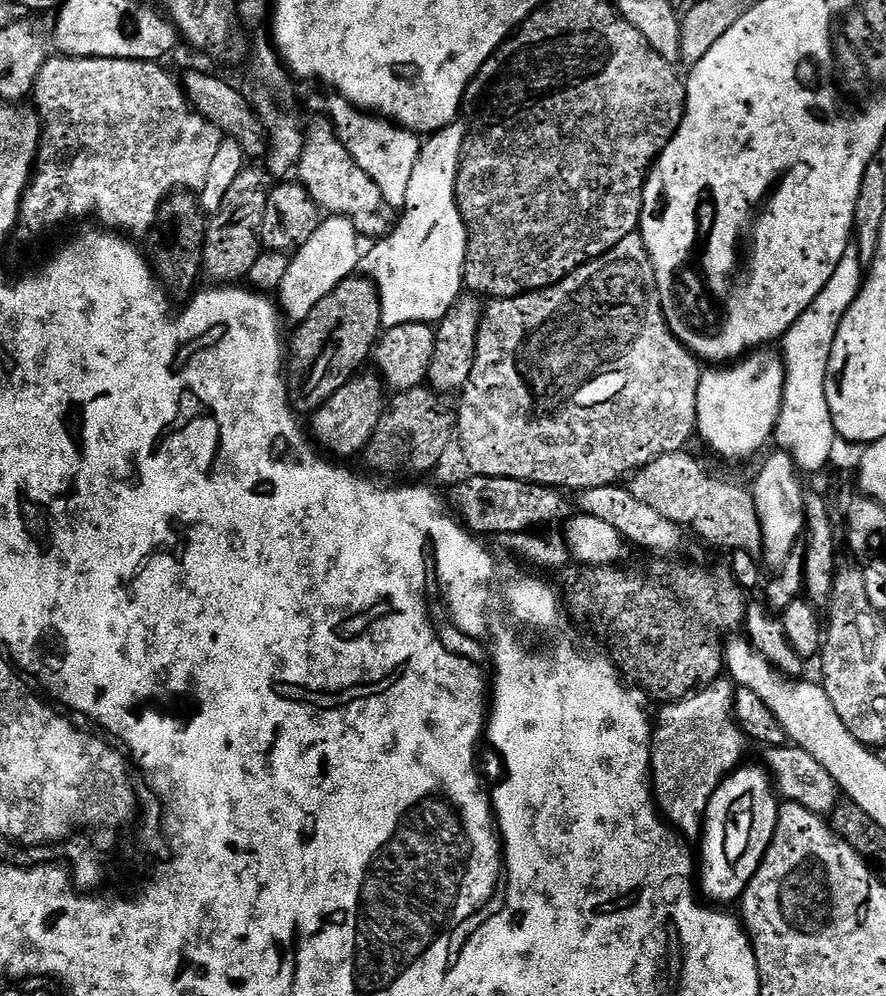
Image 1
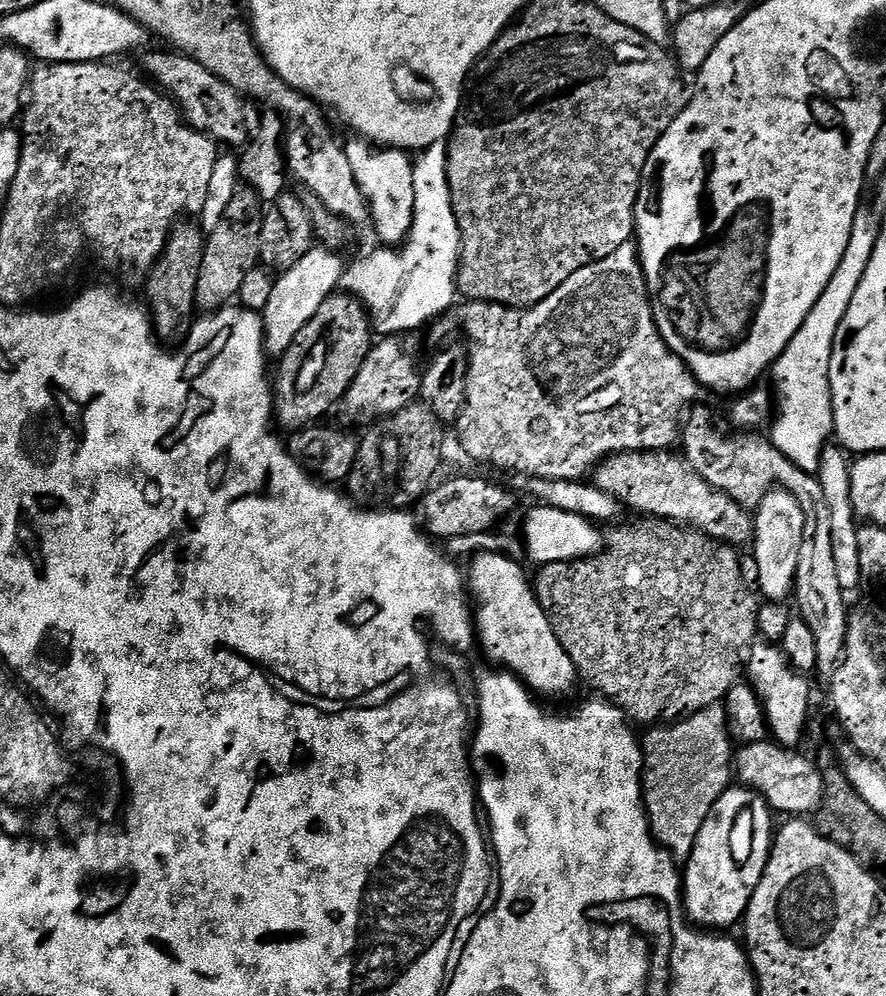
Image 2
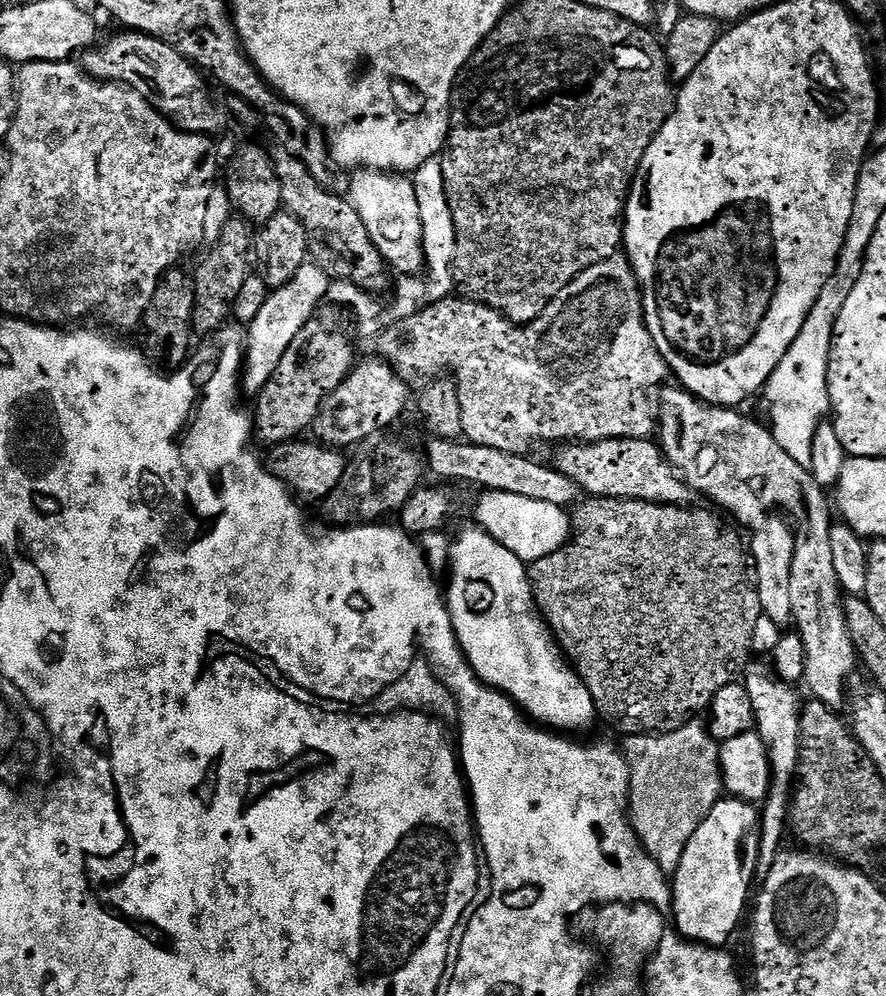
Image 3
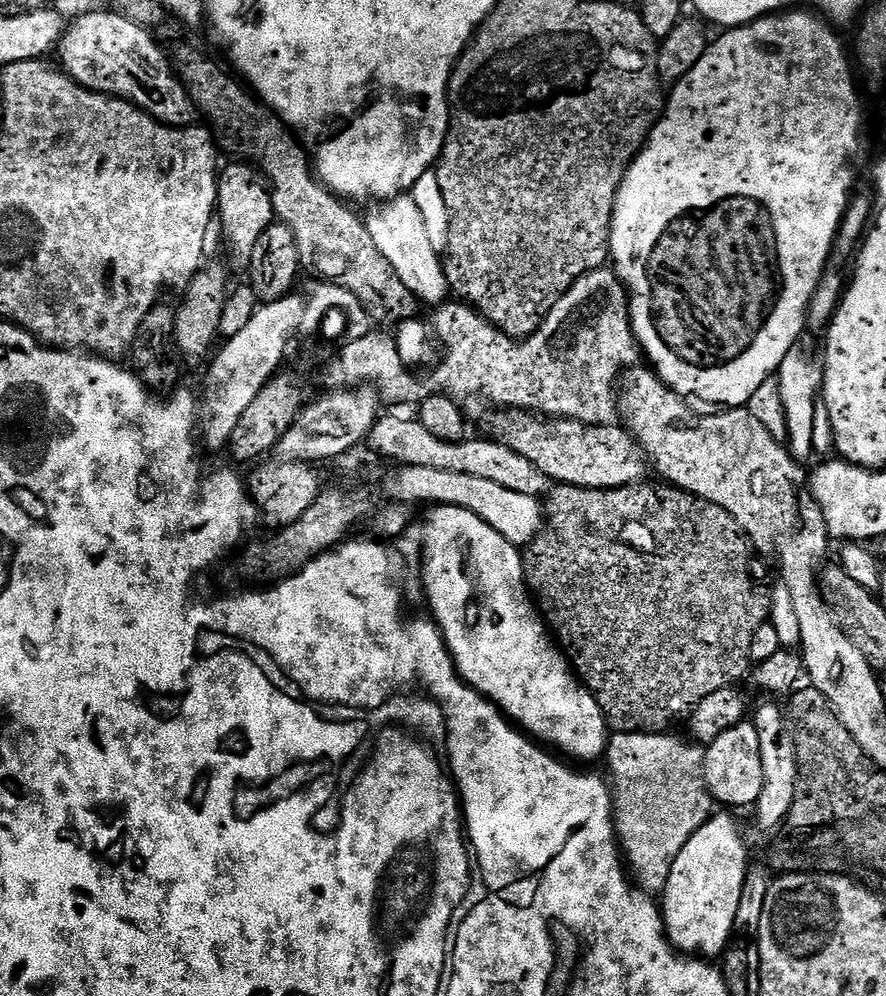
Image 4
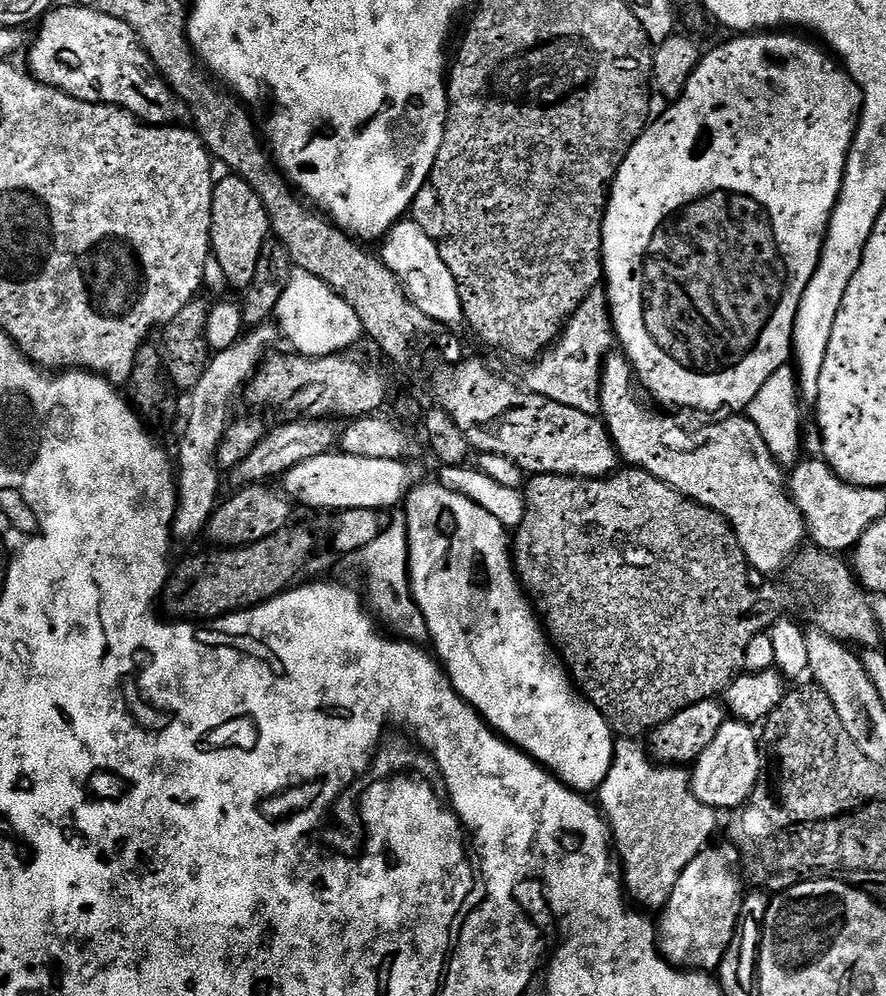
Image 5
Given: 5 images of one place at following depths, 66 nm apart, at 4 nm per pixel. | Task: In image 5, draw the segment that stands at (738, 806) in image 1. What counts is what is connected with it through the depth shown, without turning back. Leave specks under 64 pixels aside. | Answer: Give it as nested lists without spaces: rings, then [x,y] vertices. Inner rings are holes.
[[[713,846],[705,847],[704,850],[701,851],[699,854],[697,854],[697,856],[695,856],[695,858],[691,862],[689,862],[688,865],[686,865],[685,868],[682,870],[680,877],[678,878],[676,885],[674,886],[674,890],[670,894],[670,898],[668,899],[668,904],[662,909],[662,915],[661,916],[664,916],[664,917],[662,917],[661,920],[658,920],[658,947],[660,949],[660,954],[661,954],[661,956],[664,957],[665,960],[668,961],[669,964],[671,964],[671,965],[673,965],[673,966],[675,966],[681,970],[716,970],[716,969],[719,969],[720,963],[722,962],[722,958],[726,954],[726,950],[730,946],[730,942],[732,941],[733,936],[735,936],[737,927],[740,923],[740,901],[742,899],[742,891],[740,892],[741,877],[738,875],[738,872],[737,872],[738,877],[736,877],[736,872],[734,869],[732,869],[733,853],[731,851],[728,851],[729,853],[723,852],[723,850],[720,848],[712,848],[712,847]]]

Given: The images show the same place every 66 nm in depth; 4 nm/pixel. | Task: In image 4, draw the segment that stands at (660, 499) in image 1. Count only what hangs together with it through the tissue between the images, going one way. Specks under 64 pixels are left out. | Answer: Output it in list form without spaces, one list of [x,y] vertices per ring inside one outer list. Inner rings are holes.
[[[500,410],[495,414],[496,417],[492,420],[491,435],[499,440],[501,444],[508,445],[513,448],[518,454],[522,454],[522,458],[530,458],[530,462],[534,462],[534,466],[538,466],[538,470],[542,470],[542,474],[548,476],[549,481],[556,484],[573,484],[579,488],[621,488],[627,484],[638,484],[645,479],[644,464],[646,468],[646,457],[644,449],[641,448],[635,436],[631,432],[625,430],[623,427],[616,424],[583,424],[581,420],[565,420],[563,418],[545,418],[543,415],[531,416],[531,411],[528,410]]]

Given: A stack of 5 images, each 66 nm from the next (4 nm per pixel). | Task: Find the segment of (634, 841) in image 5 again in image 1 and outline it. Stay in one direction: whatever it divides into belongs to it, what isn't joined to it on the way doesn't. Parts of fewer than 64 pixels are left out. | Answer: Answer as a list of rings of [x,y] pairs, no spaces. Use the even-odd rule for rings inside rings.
[[[721,678],[687,696],[684,700],[667,703],[660,712],[652,733],[652,791],[660,815],[680,833],[685,841],[692,842],[701,835],[704,819],[710,806],[710,798],[720,783],[741,767],[746,737],[736,725],[734,702],[736,688],[731,679]]]

